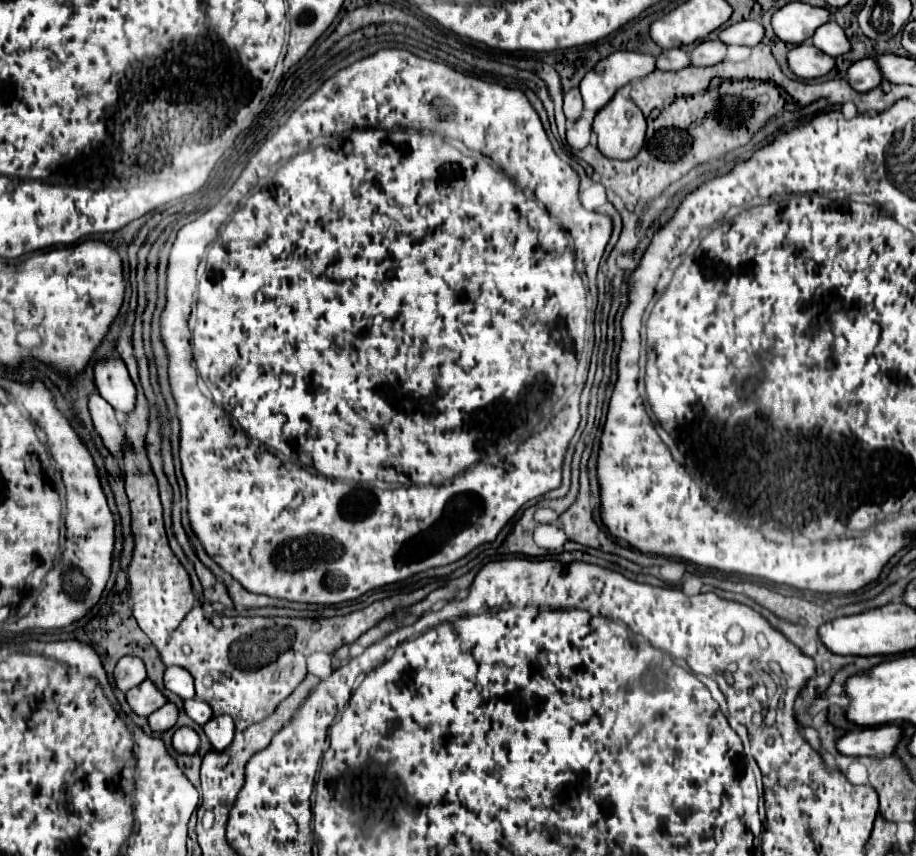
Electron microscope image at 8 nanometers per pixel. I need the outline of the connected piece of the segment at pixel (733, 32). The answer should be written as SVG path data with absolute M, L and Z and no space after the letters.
M742 20L726 30L722 30L720 40L724 44L742 44L742 46L756 46L764 38L764 26L756 20Z

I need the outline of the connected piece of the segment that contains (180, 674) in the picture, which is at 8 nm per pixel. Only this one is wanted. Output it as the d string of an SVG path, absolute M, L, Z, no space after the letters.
M168 666L164 672L164 684L170 692L178 694L182 700L194 698L194 678L190 676L190 672L186 672L186 668L178 668L178 666Z

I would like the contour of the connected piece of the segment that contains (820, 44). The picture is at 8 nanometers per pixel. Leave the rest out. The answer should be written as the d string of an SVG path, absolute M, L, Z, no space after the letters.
M830 20L822 28L818 28L812 40L814 40L814 46L820 48L822 52L826 52L828 56L840 56L846 50L850 50L850 42L848 42L844 30L834 20Z

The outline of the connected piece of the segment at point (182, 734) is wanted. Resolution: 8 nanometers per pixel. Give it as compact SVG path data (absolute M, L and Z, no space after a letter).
M182 726L174 732L172 746L182 754L194 754L200 746L200 736L196 734L196 730L192 730L188 726Z

